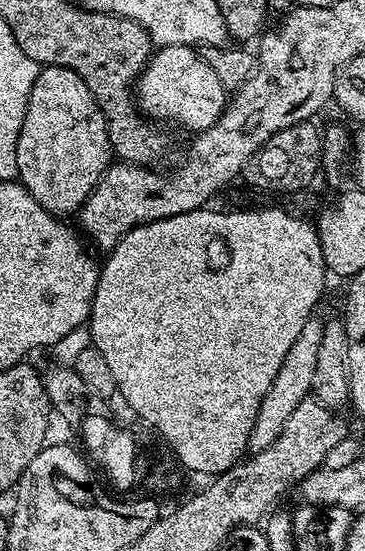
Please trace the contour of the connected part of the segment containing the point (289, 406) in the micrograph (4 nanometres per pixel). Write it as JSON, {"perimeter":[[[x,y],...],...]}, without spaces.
{"perimeter":[[[320,319],[308,320],[295,338],[291,350],[287,350],[287,358],[283,358],[283,366],[279,366],[279,374],[275,374],[275,382],[271,382],[271,390],[263,394],[263,402],[259,414],[255,418],[253,437],[249,439],[249,452],[262,452],[283,434],[283,426],[287,426],[287,418],[295,411],[299,402],[310,399],[315,378],[315,362],[319,359],[319,344],[323,342],[324,323]]]}

